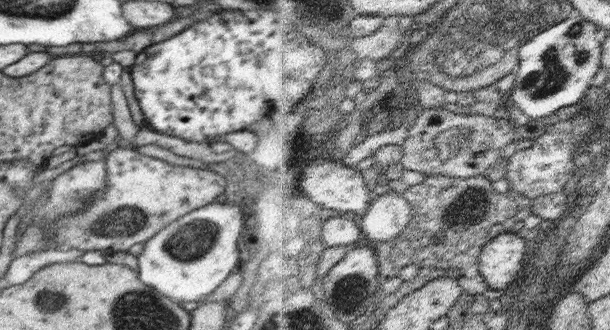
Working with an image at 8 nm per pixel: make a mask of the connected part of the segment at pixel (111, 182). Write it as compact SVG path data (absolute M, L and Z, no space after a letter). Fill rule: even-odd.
M118 147L114 151L111 151L106 158L106 183L105 186L96 192L96 195L90 200L90 203L81 210L78 210L76 213L69 213L68 215L61 215L57 217L57 220L47 220L44 228L44 240L48 242L47 248L52 249L61 249L69 250L76 249L82 253L87 253L88 251L104 251L109 250L115 251L116 253L126 250L128 251L133 244L147 243L157 232L161 232L166 225L175 222L182 216L189 214L191 211L197 210L197 208L204 207L206 204L212 203L219 194L225 194L225 178L223 175L219 176L219 173L216 171L215 167L208 166L206 169L196 169L195 167L181 167L178 165L171 165L167 163L166 159L158 159L158 157L150 152L147 155L143 155L143 150L132 148L122 148Z

